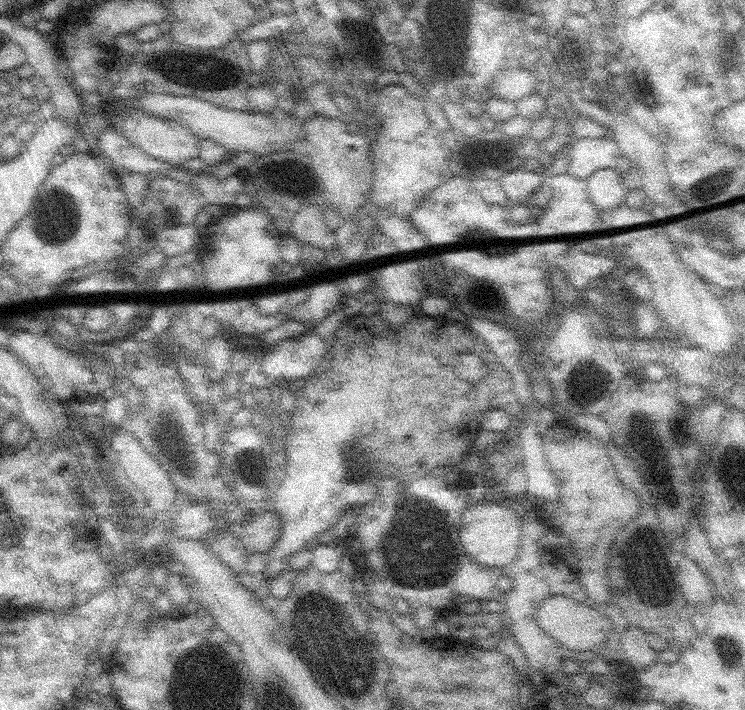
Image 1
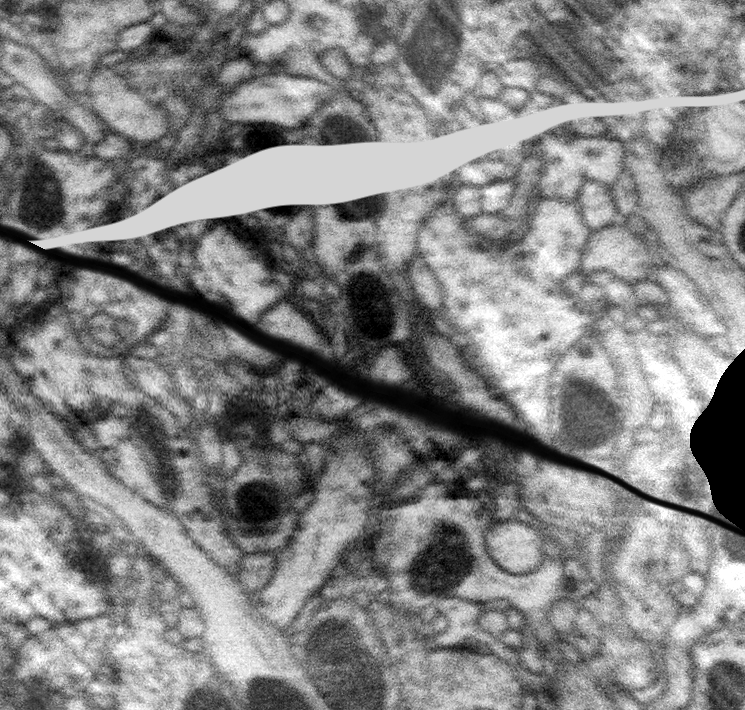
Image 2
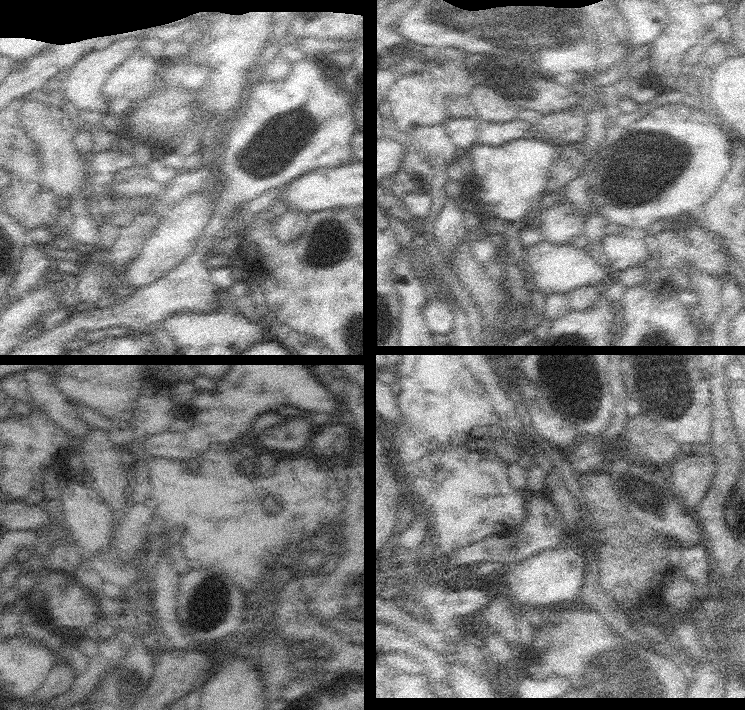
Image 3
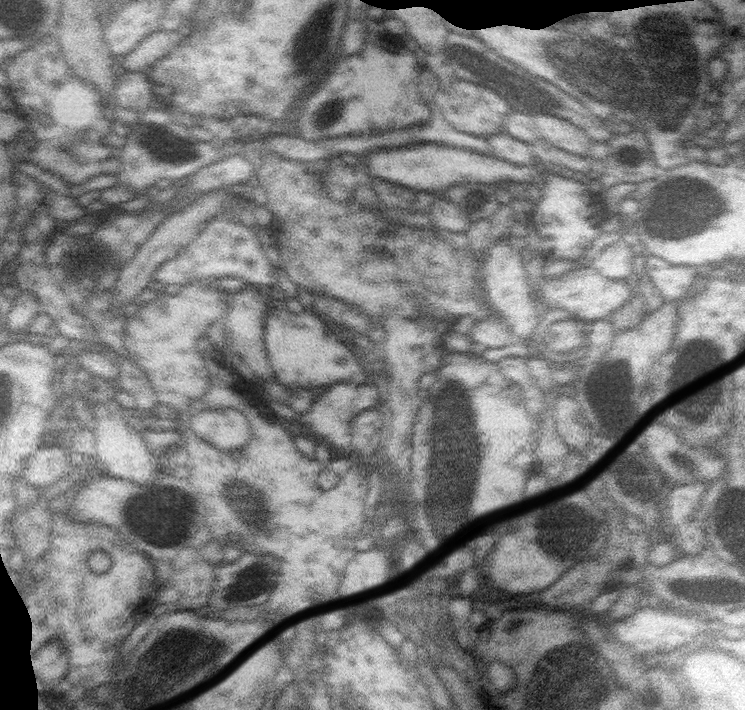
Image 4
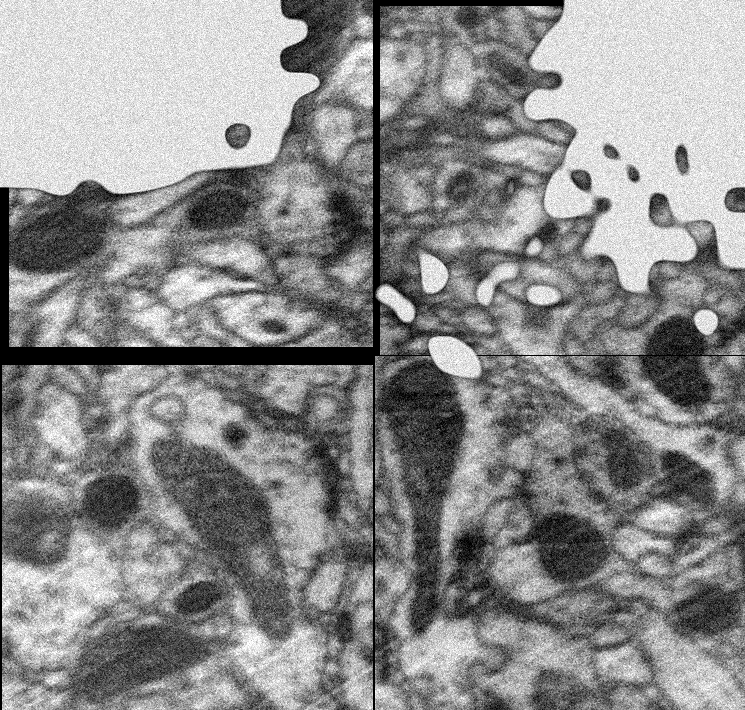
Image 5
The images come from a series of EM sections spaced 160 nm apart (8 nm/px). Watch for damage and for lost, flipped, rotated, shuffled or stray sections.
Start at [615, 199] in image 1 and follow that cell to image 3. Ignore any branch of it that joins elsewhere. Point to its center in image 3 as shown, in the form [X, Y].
[563, 224]

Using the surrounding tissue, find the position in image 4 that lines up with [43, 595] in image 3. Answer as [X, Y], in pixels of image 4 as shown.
[80, 567]

